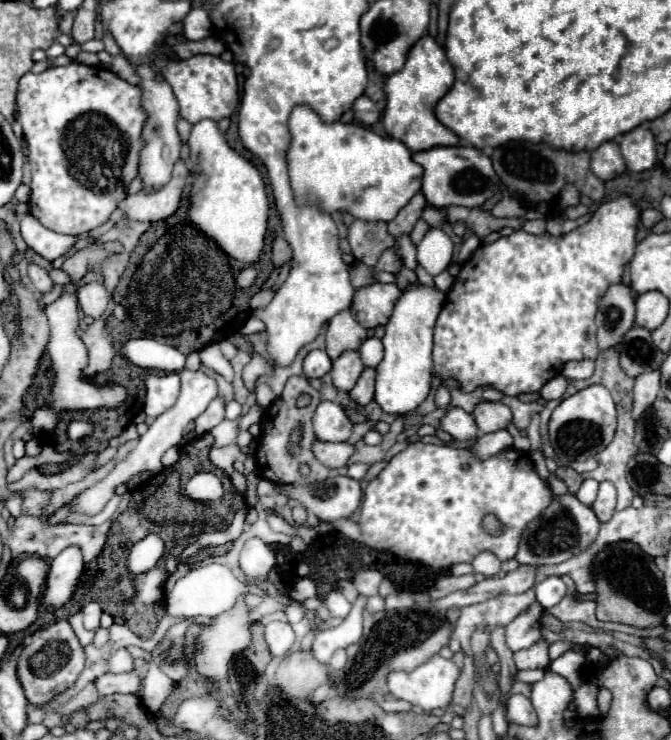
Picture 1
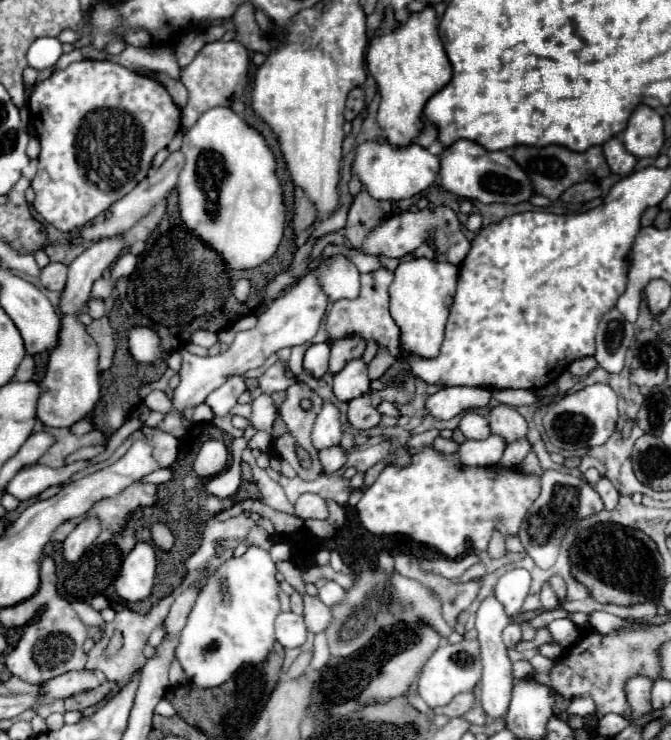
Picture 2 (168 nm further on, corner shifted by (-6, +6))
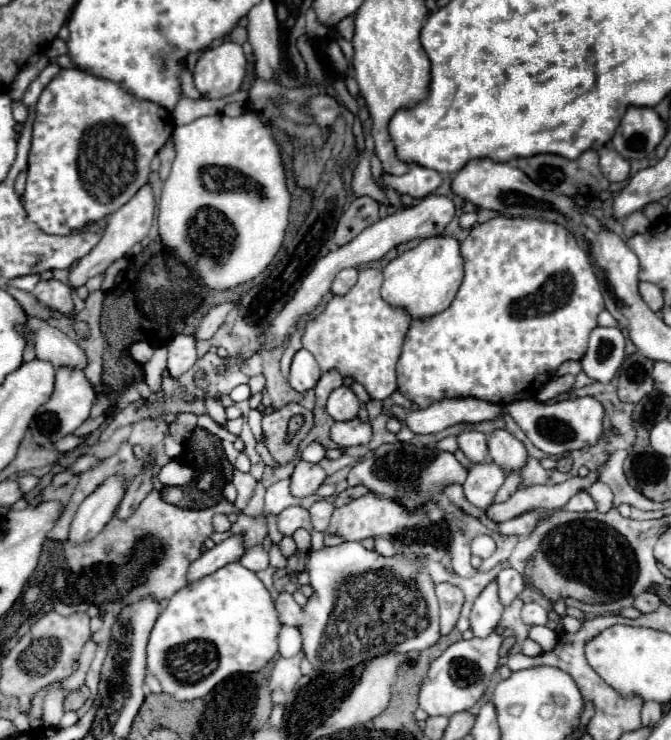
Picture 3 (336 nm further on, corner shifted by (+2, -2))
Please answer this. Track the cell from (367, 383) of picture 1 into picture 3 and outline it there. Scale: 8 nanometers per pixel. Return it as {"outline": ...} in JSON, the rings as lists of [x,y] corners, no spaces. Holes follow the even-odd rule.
{"outline":[[[351,418],[343,422],[335,422],[331,428],[331,438],[337,442],[341,448],[357,446],[357,444],[367,444],[371,440],[371,424],[363,422],[361,418]]]}

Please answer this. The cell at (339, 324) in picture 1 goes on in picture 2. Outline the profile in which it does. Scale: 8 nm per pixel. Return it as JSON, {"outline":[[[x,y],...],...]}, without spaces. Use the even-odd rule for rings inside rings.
{"outline":[[[349,336],[343,340],[337,340],[331,346],[331,360],[329,360],[329,372],[337,374],[345,368],[349,360],[361,358],[365,352],[365,340],[359,336]]]}

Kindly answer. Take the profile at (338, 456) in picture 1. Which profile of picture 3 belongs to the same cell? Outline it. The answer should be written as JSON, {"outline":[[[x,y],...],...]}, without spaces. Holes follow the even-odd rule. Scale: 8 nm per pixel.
{"outline":[[[299,460],[295,466],[295,472],[291,476],[291,494],[297,498],[315,494],[317,488],[325,482],[325,478],[327,478],[327,474],[319,464]]]}

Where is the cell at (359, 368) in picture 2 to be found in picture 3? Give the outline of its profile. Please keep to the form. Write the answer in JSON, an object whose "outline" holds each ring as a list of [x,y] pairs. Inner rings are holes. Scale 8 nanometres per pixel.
{"outline":[[[339,386],[331,392],[325,410],[333,420],[351,420],[357,416],[361,402],[357,400],[355,392],[349,386]]]}

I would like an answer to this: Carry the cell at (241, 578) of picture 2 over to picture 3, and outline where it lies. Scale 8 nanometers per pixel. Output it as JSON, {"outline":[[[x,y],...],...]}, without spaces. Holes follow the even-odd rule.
{"outline":[[[231,562],[169,600],[149,636],[147,670],[159,678],[165,694],[197,700],[231,674],[261,670],[277,654],[279,628],[281,622],[263,582],[255,572]]]}

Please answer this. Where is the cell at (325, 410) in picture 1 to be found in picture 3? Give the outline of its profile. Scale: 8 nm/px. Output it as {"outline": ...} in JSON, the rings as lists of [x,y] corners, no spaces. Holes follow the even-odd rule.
{"outline":[[[311,442],[309,446],[303,448],[301,452],[301,460],[305,462],[321,462],[327,454],[327,448],[321,444],[321,442]]]}

